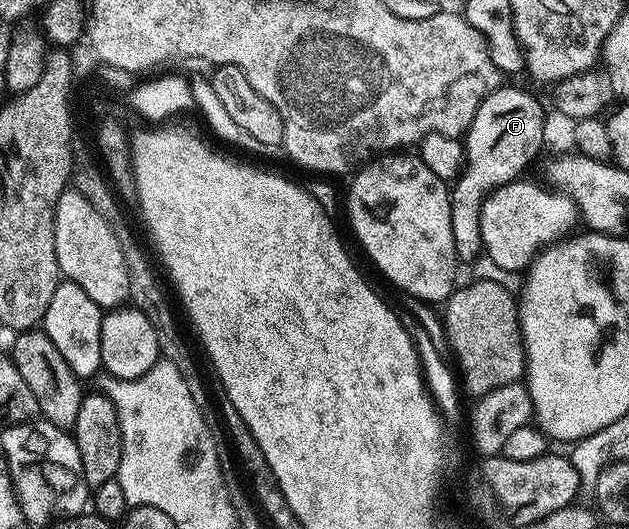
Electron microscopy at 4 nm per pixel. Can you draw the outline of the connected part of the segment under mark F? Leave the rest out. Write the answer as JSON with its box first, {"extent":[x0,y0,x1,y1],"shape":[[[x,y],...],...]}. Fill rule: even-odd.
{"extent":[450,87,544,263],"shape":[[[501,87],[484,97],[463,142],[466,164],[451,186],[450,227],[454,227],[456,260],[471,263],[481,256],[480,207],[493,189],[517,180],[544,145],[544,109],[532,93]]]}

